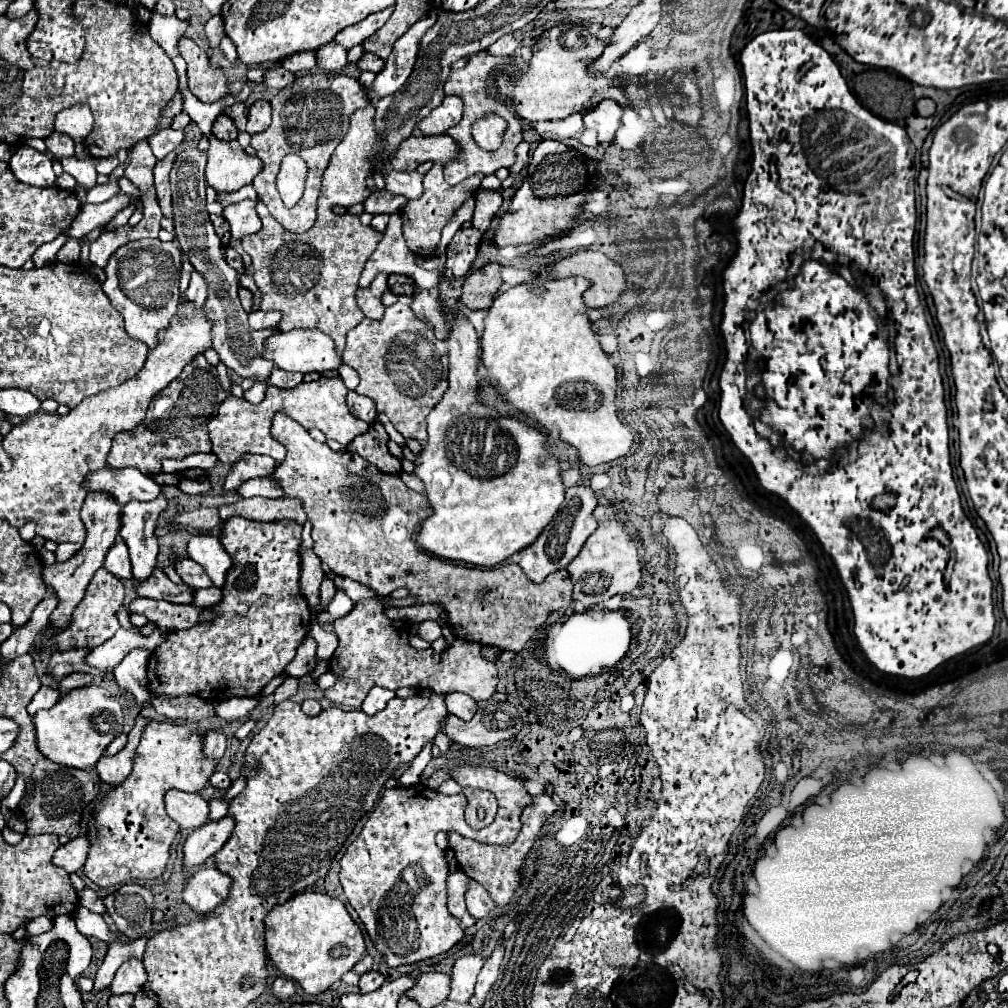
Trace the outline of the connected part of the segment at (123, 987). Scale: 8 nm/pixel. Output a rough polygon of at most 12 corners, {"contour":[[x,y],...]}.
{"contour":[[127,960],[109,984],[111,994],[137,994],[147,980],[143,962]]}

